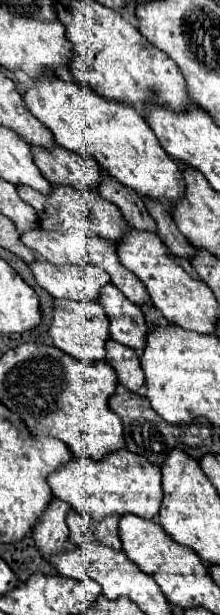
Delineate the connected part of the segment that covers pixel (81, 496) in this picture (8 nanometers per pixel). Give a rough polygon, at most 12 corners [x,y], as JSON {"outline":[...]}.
{"outline":[[125,448],[73,458],[49,476],[55,498],[101,520],[153,520],[161,470]]}

